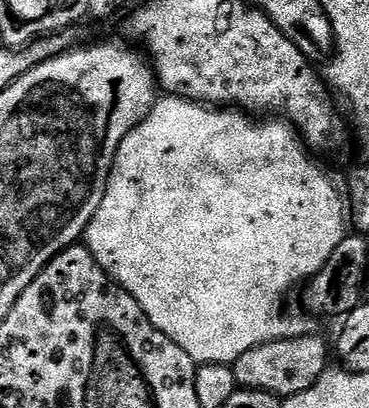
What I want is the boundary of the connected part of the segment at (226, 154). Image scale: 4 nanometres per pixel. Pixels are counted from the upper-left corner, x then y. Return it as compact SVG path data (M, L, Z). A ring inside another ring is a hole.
M162 96L153 104L153 110L119 143L113 160L113 170L109 173L103 203L91 219L83 234L83 244L89 248L91 255L103 267L110 282L121 285L143 307L147 319L171 343L179 343L187 355L198 363L225 363L231 355L251 351L263 343L282 341L292 337L308 337L309 321L301 313L281 313L285 305L285 296L300 281L312 282L321 272L327 259L343 243L351 229L351 209L347 204L346 194L333 182L333 177L316 161L314 154L307 148L304 140L292 125L281 119L254 119L244 111L234 111L229 107L210 107L185 97Z

